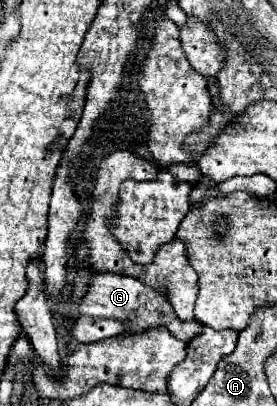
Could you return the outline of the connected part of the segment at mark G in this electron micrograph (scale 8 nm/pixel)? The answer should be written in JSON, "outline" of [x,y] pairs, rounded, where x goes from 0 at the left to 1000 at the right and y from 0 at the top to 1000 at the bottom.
{"outline":[[[404,670],[354,675],[332,690],[318,724],[289,744],[289,773],[339,778],[339,783],[433,783],[433,788],[462,793],[455,818],[513,818],[527,808],[599,803],[657,842],[686,842],[736,808],[736,798],[715,788],[650,793],[650,783],[635,783],[621,749],[606,744],[606,734],[585,714],[549,714],[549,704],[520,704],[520,695],[505,695],[498,685],[404,675]]]}

